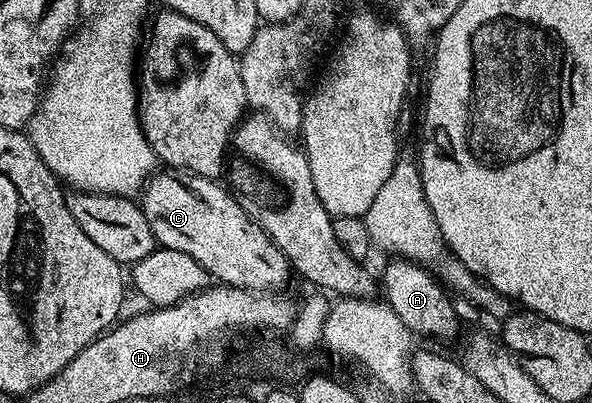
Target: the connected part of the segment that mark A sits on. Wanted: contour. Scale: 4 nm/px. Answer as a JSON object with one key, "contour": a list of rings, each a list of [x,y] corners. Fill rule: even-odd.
{"contour":[[[392,259],[389,262],[384,269],[384,281],[382,277],[382,297],[394,315],[398,315],[398,319],[402,319],[402,323],[406,323],[408,330],[417,338],[450,340],[462,328],[462,322],[455,313],[449,290],[435,276],[432,278],[425,266],[418,265],[415,261]]]}

